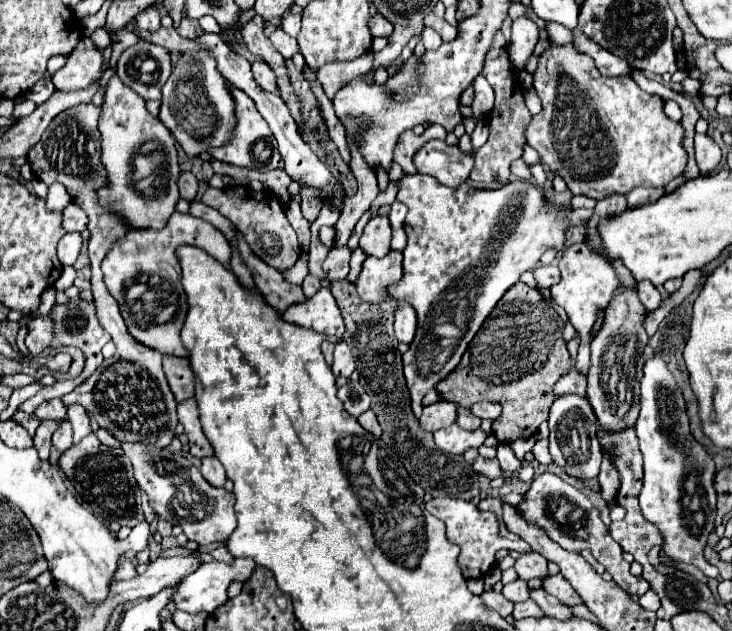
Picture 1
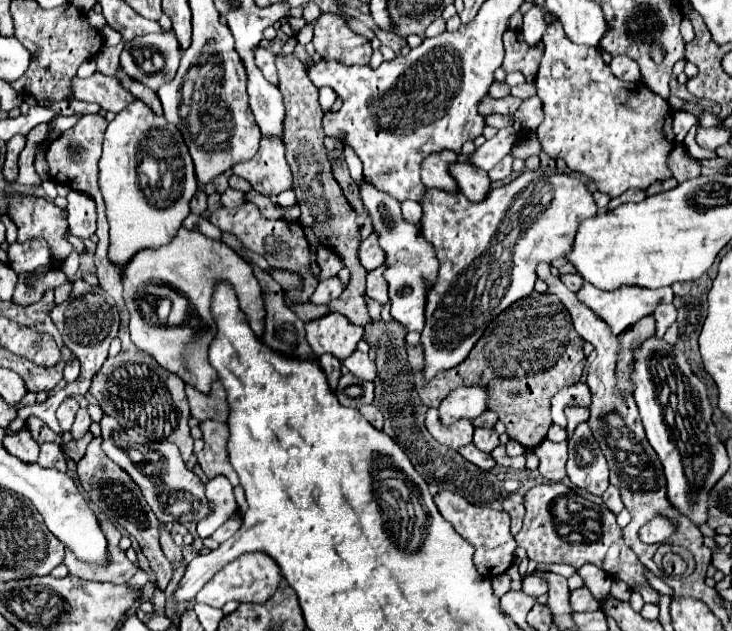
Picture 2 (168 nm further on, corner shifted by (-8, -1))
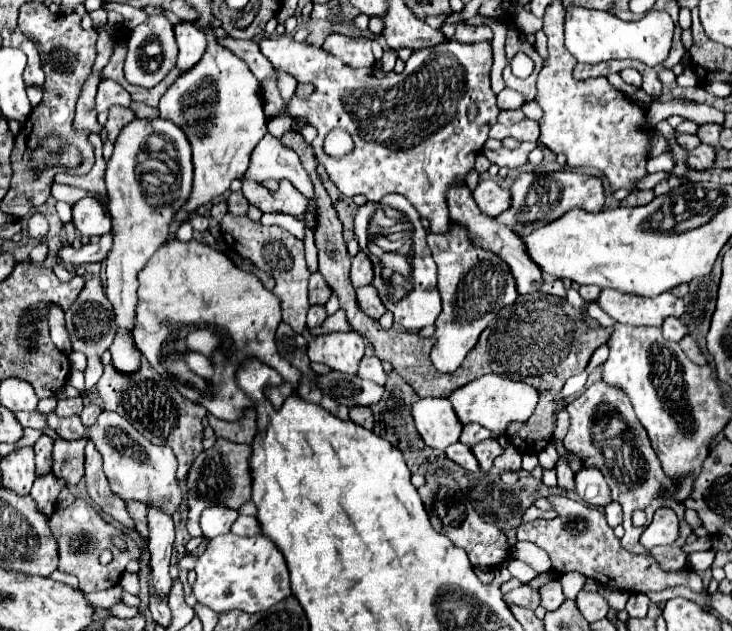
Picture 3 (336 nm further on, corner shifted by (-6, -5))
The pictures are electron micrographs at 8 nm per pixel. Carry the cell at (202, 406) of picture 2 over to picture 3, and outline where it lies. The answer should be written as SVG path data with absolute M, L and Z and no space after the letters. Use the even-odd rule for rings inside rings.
M249 408L243 410L243 416L239 420L227 422L227 420L219 420L213 414L207 414L209 426L215 430L217 438L227 438L231 442L245 442L251 444L251 438L255 436L255 412Z

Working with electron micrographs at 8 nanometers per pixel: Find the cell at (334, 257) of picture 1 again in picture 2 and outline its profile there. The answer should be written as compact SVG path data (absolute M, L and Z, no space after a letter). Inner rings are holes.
M329 278L329 280L323 280L317 290L313 292L311 296L311 304L329 304L333 298L337 298L339 294L343 292L343 286L339 282L339 278Z

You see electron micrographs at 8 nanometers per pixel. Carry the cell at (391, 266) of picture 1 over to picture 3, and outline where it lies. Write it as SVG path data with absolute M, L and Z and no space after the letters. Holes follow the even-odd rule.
M367 284L367 286L361 286L357 290L357 300L359 300L359 306L363 308L363 312L375 320L379 320L383 314L385 314L385 306L375 290L373 284Z

